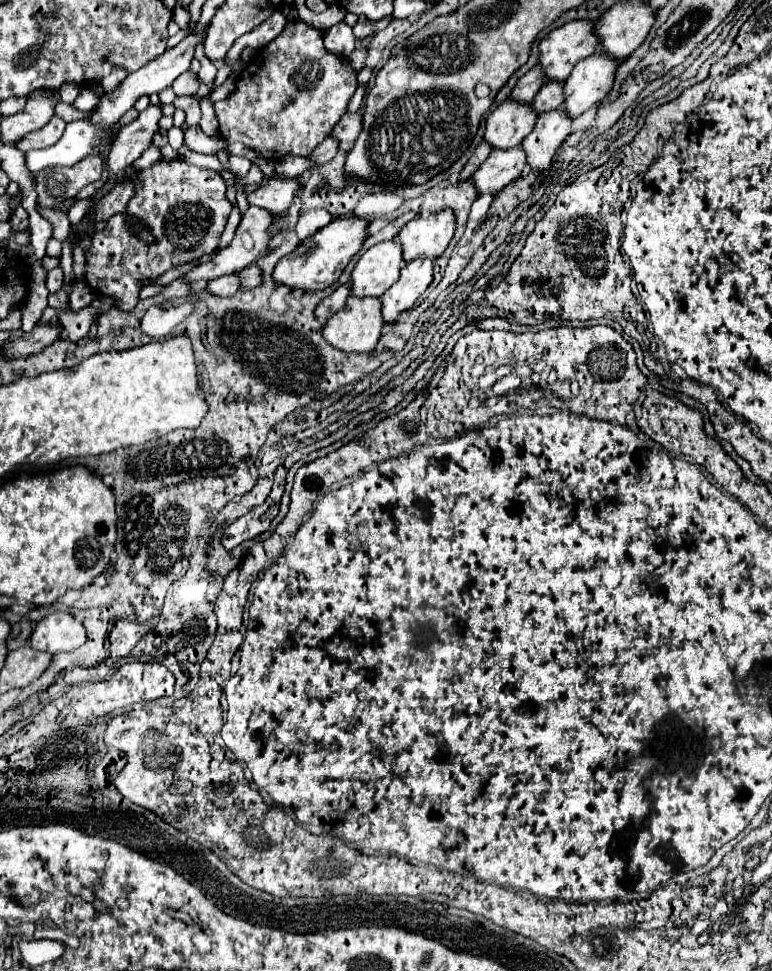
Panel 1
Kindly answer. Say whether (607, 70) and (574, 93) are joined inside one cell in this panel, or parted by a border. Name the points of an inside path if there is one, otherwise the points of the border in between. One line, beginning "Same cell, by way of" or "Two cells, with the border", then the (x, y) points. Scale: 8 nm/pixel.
Same cell, by way of (591, 85)

